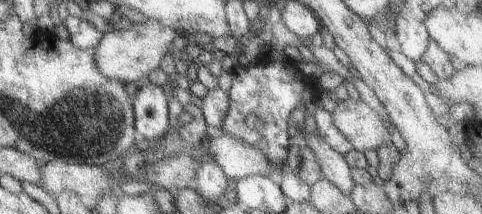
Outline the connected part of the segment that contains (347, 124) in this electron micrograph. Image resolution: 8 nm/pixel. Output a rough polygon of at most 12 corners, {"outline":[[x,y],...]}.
{"outline":[[340,100],[331,125],[355,151],[391,143],[361,100]]}

